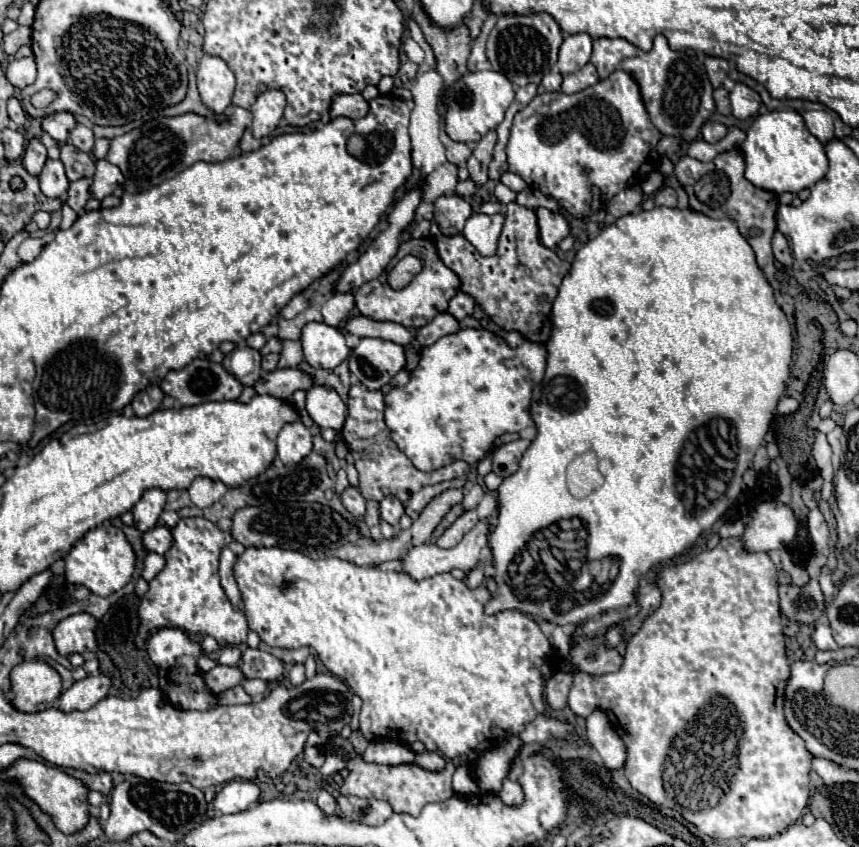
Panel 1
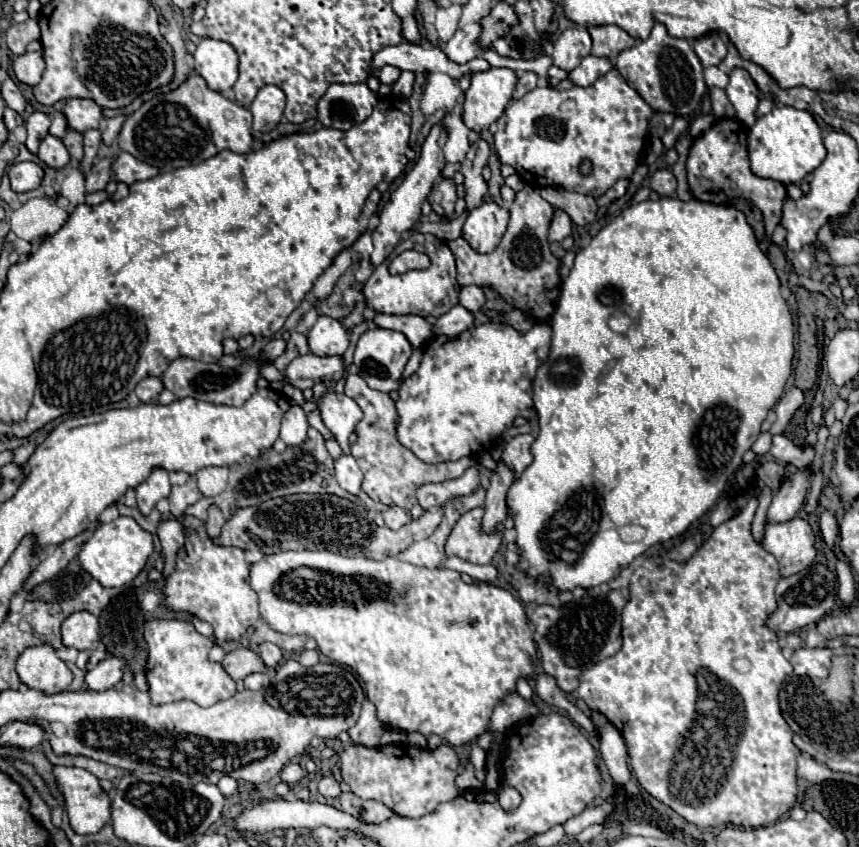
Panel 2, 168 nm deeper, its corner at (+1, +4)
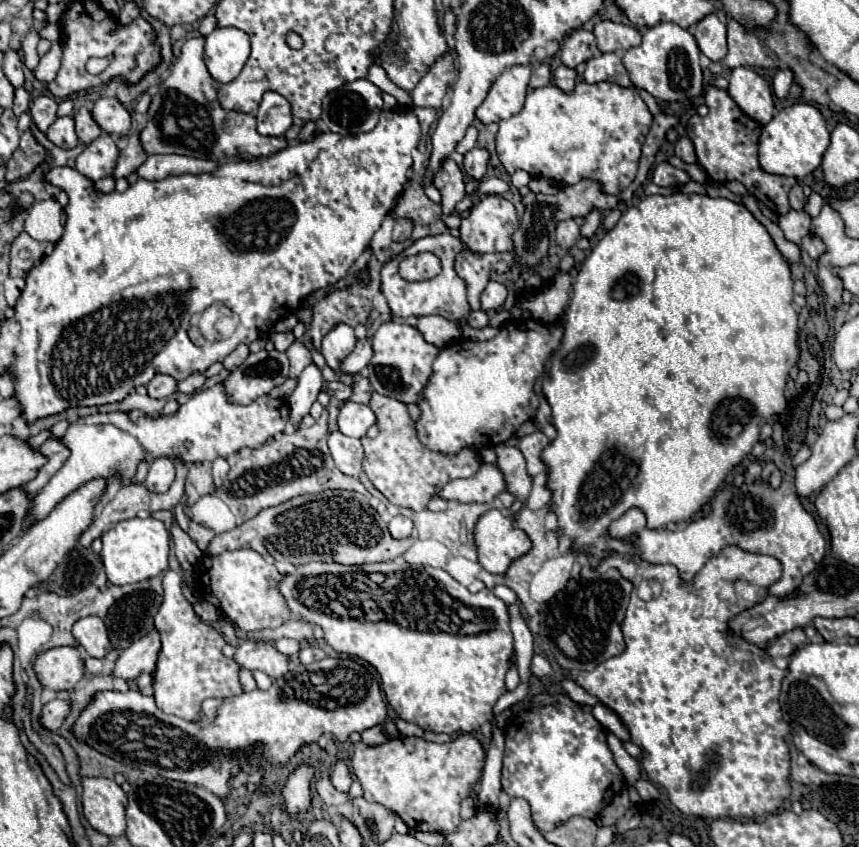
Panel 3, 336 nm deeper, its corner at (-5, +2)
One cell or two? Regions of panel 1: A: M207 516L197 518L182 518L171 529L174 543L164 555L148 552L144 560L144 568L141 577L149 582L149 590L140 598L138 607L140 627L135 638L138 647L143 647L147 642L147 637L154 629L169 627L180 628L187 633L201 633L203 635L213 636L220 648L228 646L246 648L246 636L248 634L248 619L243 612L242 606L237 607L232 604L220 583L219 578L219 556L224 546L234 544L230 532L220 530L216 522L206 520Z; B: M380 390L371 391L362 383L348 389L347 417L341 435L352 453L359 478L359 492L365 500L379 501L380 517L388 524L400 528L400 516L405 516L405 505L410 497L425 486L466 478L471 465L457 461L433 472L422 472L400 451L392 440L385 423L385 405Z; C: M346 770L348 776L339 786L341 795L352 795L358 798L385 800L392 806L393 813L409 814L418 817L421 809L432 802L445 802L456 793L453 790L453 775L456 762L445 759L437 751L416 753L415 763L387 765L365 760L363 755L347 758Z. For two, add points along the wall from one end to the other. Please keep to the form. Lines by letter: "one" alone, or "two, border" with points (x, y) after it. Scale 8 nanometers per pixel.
A: two, border (163, 555), (165, 564), (149, 583)
B: two, border (379, 501), (387, 495), (392, 495), (404, 505)
C: two, border (446, 760), (444, 766), (438, 770), (426, 769), (415, 763)

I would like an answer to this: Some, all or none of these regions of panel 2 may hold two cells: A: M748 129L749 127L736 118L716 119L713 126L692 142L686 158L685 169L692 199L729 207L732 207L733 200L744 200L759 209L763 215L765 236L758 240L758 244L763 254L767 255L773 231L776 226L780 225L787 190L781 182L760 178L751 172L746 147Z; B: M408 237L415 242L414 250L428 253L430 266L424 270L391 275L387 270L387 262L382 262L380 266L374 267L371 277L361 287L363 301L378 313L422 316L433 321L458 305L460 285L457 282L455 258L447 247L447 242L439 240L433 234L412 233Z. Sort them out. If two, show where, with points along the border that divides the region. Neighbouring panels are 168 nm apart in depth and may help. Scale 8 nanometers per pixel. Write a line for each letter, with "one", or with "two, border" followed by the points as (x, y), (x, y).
A: one
B: one

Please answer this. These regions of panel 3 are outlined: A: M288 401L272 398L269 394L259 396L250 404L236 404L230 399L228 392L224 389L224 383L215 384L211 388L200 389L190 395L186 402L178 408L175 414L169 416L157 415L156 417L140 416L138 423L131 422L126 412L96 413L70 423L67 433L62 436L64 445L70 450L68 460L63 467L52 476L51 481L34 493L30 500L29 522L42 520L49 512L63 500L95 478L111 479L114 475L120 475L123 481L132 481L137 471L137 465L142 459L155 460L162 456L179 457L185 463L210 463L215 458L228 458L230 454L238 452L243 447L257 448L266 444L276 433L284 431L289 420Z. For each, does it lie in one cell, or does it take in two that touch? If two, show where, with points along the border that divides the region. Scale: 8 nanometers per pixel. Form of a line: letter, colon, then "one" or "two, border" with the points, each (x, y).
A: one

